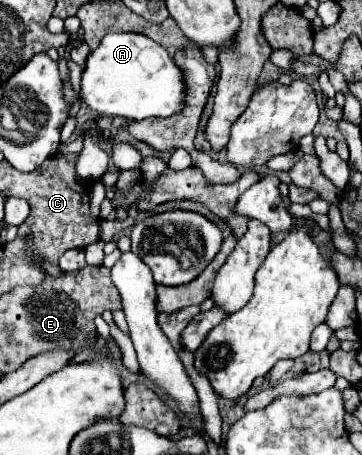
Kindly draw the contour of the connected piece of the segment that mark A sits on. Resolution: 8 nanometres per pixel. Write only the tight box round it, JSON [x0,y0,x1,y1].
[82,32,186,120]

